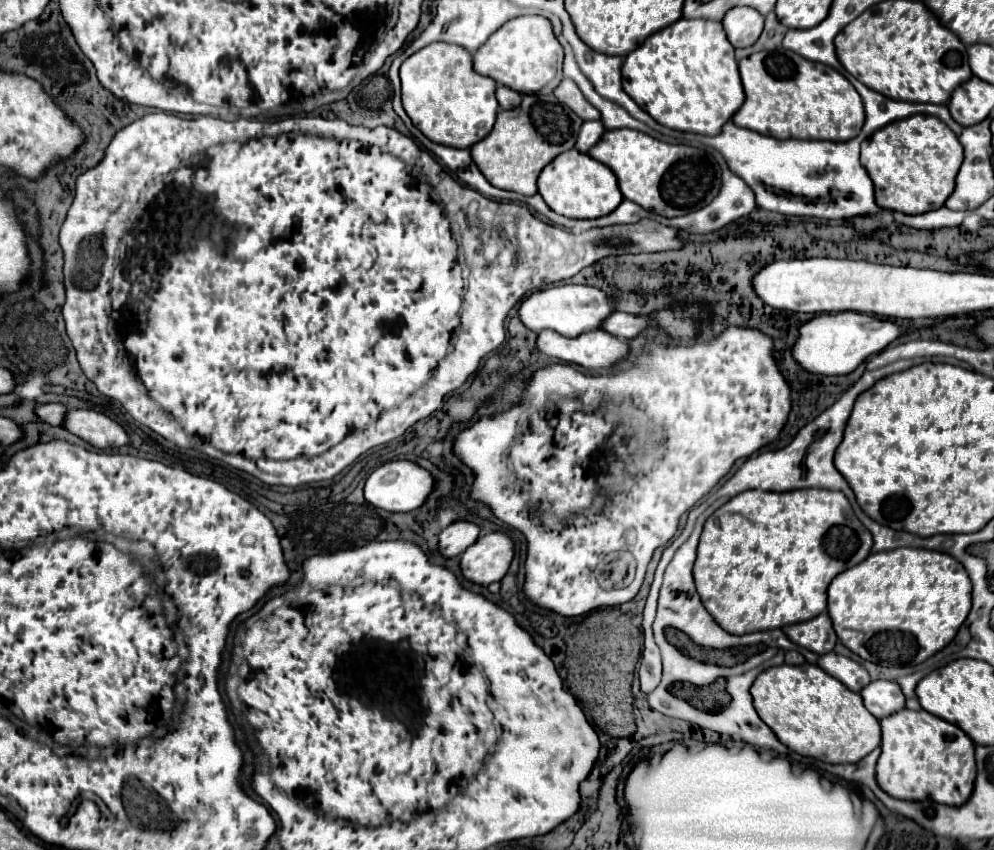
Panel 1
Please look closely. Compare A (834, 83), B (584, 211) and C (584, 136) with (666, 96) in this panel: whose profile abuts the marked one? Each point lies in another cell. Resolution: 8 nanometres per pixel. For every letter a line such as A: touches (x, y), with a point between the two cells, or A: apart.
A: touches (743, 89)
B: apart
C: apart

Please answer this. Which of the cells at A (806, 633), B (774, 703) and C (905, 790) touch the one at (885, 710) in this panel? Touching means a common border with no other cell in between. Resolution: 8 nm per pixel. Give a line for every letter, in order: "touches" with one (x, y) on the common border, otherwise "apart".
A: apart
B: touches (867, 708)
C: touches (891, 714)

